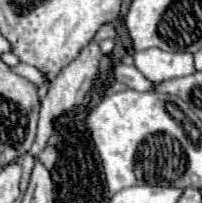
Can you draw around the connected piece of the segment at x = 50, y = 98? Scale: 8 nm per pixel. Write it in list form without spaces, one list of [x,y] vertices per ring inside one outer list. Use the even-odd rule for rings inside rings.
[[[106,22],[98,32],[96,32],[96,36],[94,36],[94,40],[88,44],[88,46],[84,46],[84,50],[78,54],[78,58],[74,60],[74,62],[70,62],[58,76],[56,76],[56,80],[52,80],[52,84],[50,84],[50,90],[48,90],[48,96],[44,98],[44,102],[42,102],[42,108],[40,108],[40,120],[38,120],[38,132],[36,132],[36,140],[34,140],[34,144],[32,144],[32,150],[30,150],[30,154],[32,156],[38,156],[42,150],[44,150],[44,146],[46,146],[46,140],[52,136],[52,132],[54,132],[54,118],[58,118],[60,114],[66,114],[66,112],[70,112],[70,110],[74,110],[78,104],[82,104],[82,100],[84,100],[84,96],[86,96],[86,92],[90,90],[90,86],[92,86],[92,80],[94,80],[94,76],[96,76],[96,72],[98,72],[98,66],[100,66],[100,60],[102,60],[102,52],[100,52],[100,42],[102,40],[106,40],[106,38],[114,38],[116,36],[116,30],[114,30],[114,24],[112,22]]]

